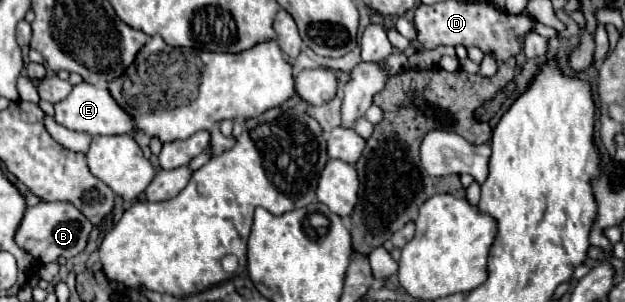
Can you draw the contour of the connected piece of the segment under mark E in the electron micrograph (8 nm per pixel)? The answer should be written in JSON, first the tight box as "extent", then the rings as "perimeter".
{"extent":[53,83,133,135],"perimeter":[[[91,83],[75,85],[67,99],[55,103],[53,119],[71,131],[85,131],[89,135],[119,135],[129,133],[133,129],[131,119],[127,119],[127,113],[111,99],[109,91],[105,87],[95,87]]]}

